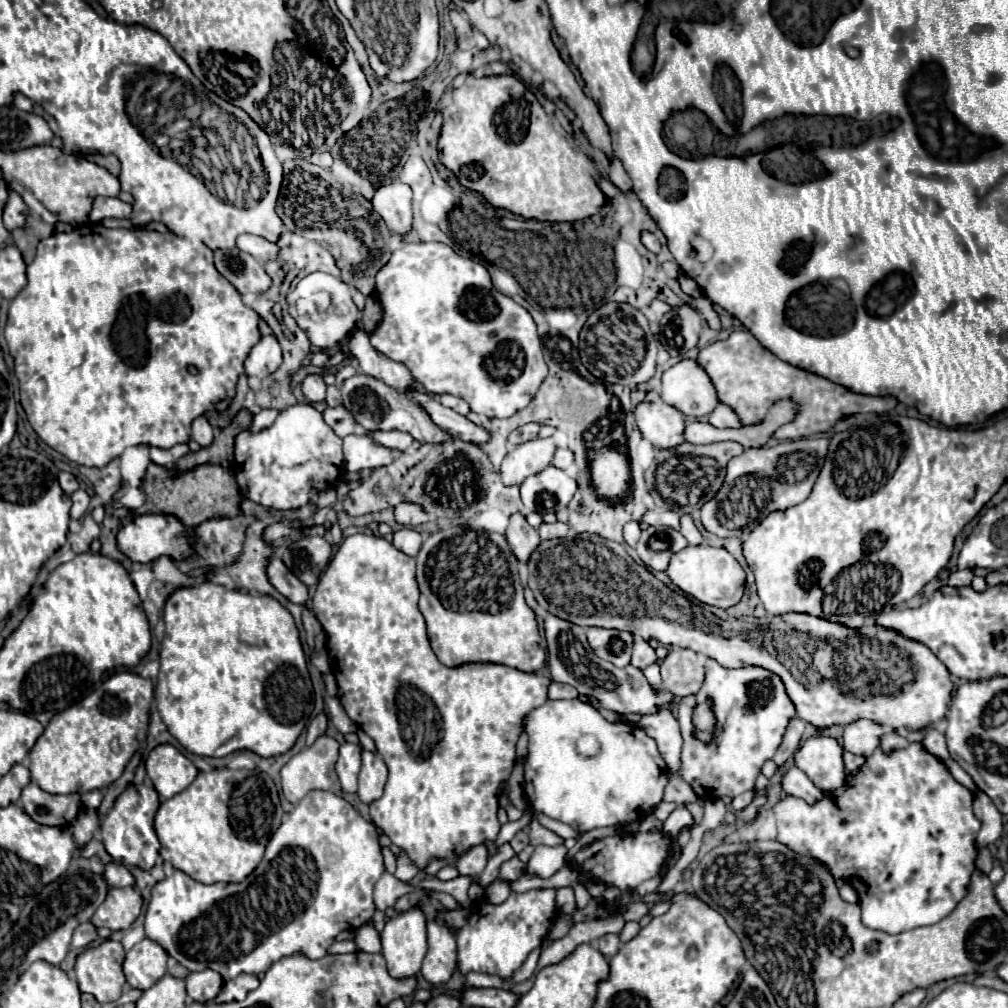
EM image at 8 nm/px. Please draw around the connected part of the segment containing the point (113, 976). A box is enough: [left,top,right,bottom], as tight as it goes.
[74,940,126,1004]

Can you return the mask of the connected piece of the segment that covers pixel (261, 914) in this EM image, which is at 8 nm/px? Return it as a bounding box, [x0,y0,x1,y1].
[146,790,384,980]

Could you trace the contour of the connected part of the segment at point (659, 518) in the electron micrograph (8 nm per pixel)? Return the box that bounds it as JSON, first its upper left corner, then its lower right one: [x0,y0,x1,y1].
[642,510,680,530]

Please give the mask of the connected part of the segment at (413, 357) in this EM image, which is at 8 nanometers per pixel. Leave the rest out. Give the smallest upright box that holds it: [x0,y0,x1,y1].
[370,234,548,418]

